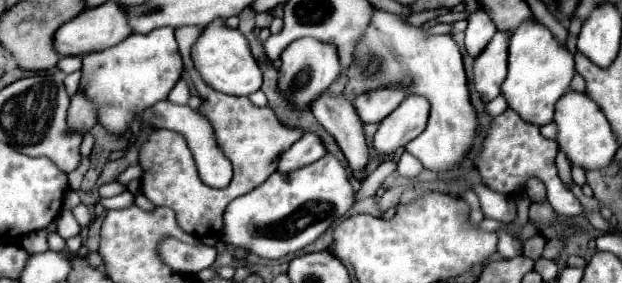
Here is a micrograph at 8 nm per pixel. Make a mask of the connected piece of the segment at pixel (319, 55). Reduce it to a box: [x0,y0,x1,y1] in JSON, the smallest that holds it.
[278,39,340,111]

